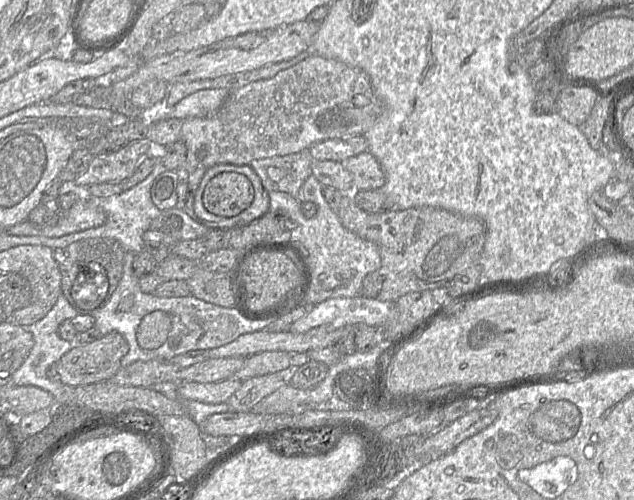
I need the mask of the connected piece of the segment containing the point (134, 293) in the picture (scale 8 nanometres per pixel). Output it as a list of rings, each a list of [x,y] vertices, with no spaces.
[[[126,252],[124,256],[124,264],[123,264],[123,273],[122,277],[120,279],[120,282],[109,298],[109,300],[101,307],[99,310],[93,315],[94,318],[94,326],[99,331],[100,335],[106,335],[112,331],[116,331],[120,333],[125,340],[127,341],[129,345],[129,350],[127,354],[121,359],[121,366],[126,367],[130,365],[131,363],[135,361],[149,361],[149,360],[171,360],[173,357],[190,352],[190,351],[198,351],[198,350],[211,350],[215,348],[219,348],[221,346],[225,346],[234,340],[236,340],[239,336],[243,334],[253,333],[261,330],[265,330],[267,326],[270,324],[270,321],[276,320],[276,319],[270,319],[267,321],[257,321],[257,320],[249,320],[243,317],[233,306],[233,308],[224,308],[220,307],[208,302],[205,302],[203,300],[200,300],[193,295],[189,295],[186,297],[173,297],[173,298],[163,298],[158,297],[156,295],[147,294],[141,291],[139,287],[139,278],[135,276],[133,272],[133,258],[134,254],[131,252]]]

